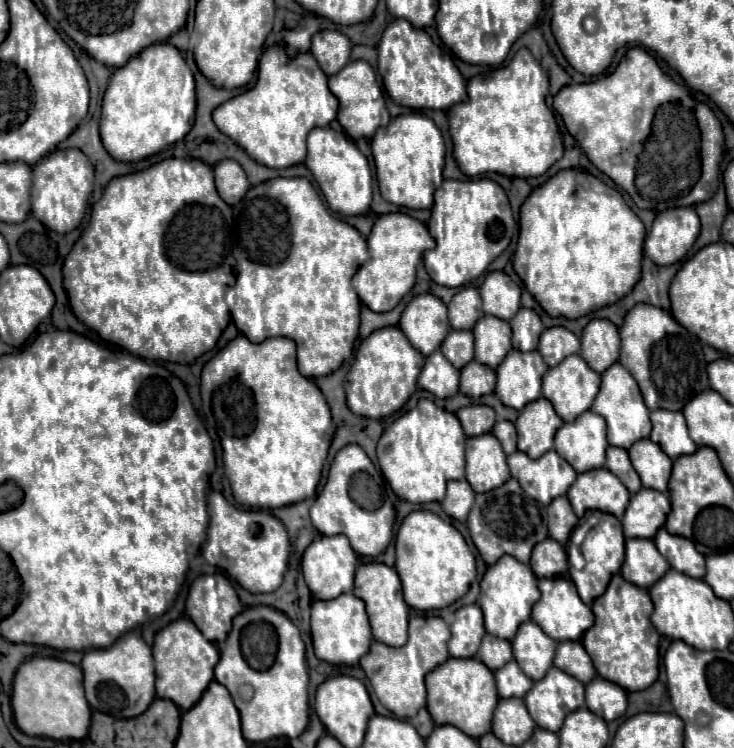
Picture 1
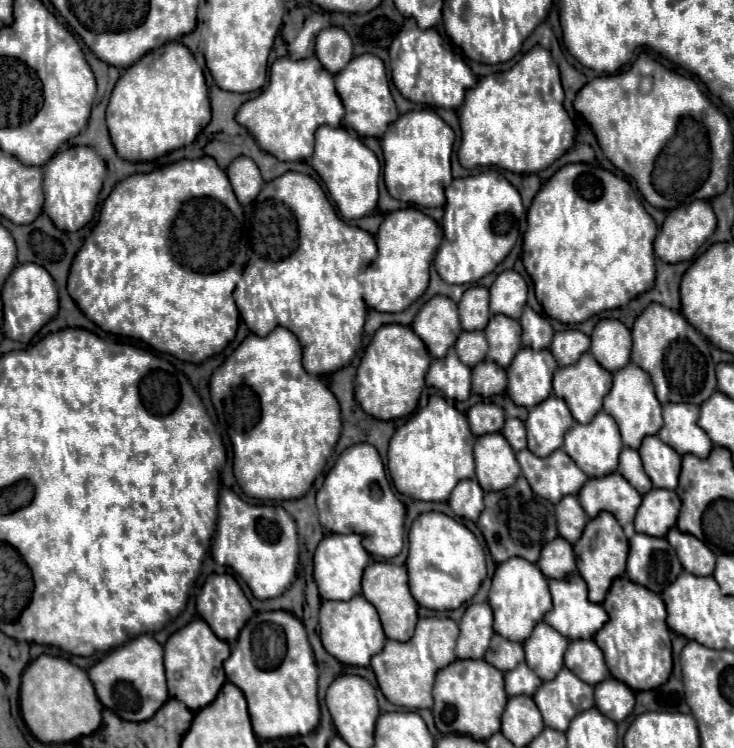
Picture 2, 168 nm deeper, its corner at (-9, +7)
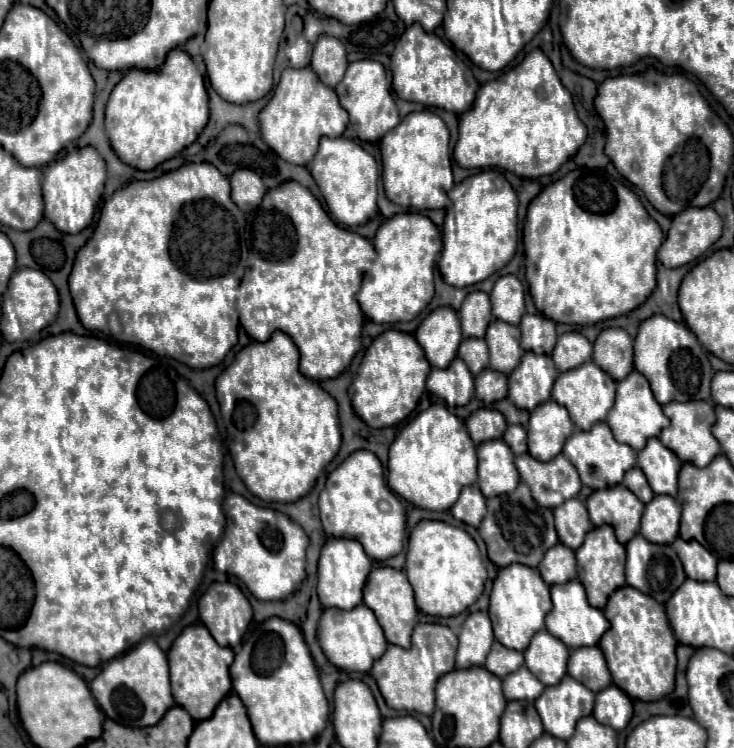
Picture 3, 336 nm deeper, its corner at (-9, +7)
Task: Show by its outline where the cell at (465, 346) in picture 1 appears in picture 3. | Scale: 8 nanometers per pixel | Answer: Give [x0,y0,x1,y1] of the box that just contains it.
[458,337,488,373]

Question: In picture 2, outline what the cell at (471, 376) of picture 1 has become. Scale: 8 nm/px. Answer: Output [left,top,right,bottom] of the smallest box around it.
[472,361,506,397]

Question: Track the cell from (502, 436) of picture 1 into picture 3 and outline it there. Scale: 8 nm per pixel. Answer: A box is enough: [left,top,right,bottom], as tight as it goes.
[504,425,526,455]

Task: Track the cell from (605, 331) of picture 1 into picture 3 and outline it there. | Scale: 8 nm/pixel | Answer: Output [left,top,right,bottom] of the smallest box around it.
[592,327,634,381]

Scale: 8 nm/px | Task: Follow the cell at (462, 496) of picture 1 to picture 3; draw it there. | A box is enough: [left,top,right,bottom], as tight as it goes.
[452,485,486,527]

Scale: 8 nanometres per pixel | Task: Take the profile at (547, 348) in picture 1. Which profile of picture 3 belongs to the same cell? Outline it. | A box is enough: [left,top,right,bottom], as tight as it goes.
[552,333,592,371]

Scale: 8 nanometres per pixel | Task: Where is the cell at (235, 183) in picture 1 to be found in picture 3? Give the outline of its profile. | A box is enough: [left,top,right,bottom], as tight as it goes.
[230,169,266,211]

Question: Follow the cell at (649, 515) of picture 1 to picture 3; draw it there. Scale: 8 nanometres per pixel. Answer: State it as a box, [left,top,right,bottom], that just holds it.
[640,495,680,545]

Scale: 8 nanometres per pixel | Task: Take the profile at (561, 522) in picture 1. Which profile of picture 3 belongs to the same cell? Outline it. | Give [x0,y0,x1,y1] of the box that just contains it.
[554,497,592,549]

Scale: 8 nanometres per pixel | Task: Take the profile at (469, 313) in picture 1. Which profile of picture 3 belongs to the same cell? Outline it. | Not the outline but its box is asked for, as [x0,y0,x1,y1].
[460,291,490,337]

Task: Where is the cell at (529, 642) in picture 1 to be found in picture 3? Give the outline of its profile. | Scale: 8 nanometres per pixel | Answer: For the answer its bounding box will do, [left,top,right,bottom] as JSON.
[524,631,568,685]

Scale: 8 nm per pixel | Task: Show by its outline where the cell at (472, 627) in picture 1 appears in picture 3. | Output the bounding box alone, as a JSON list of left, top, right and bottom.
[456,611,492,669]

